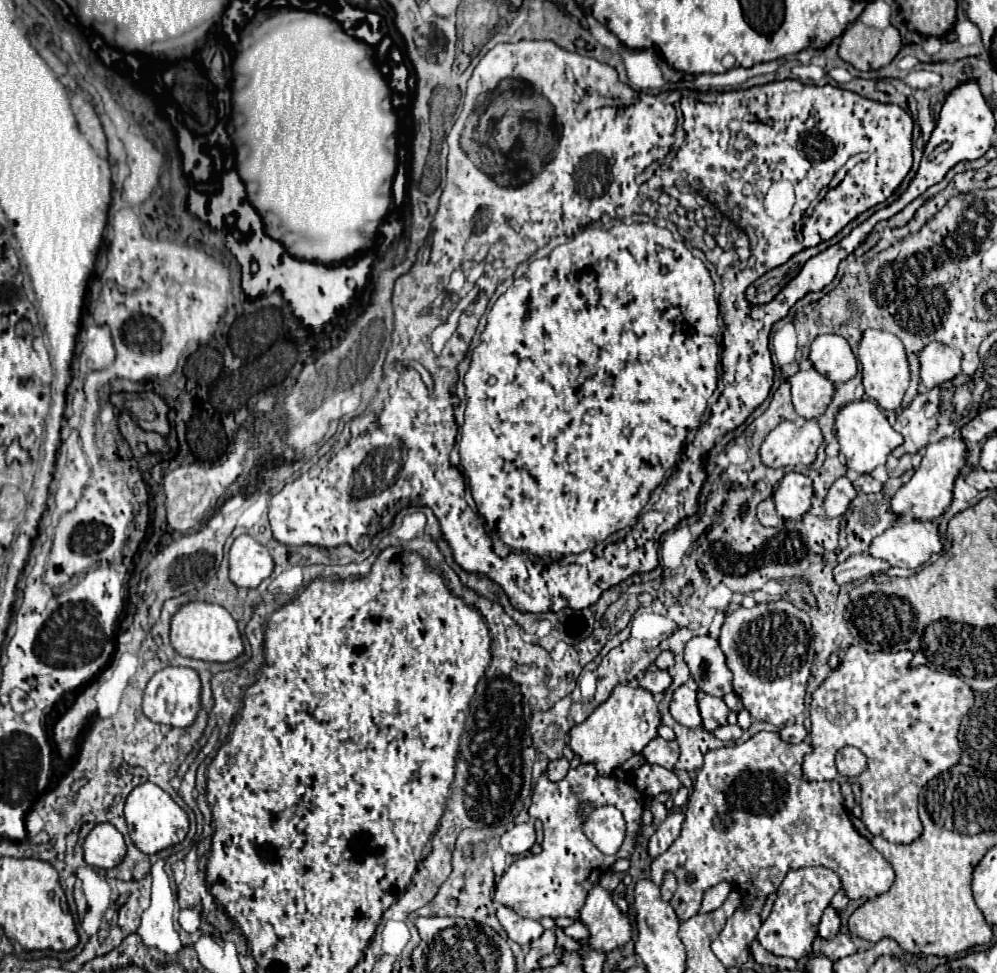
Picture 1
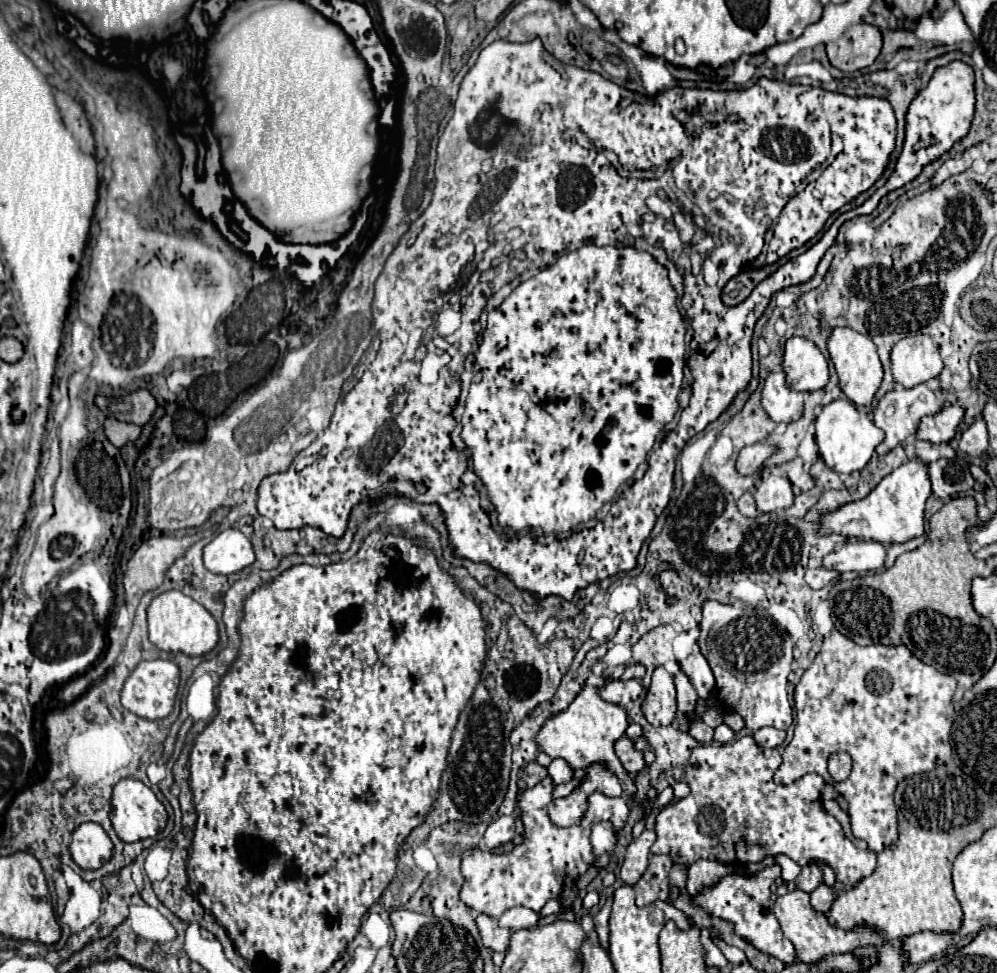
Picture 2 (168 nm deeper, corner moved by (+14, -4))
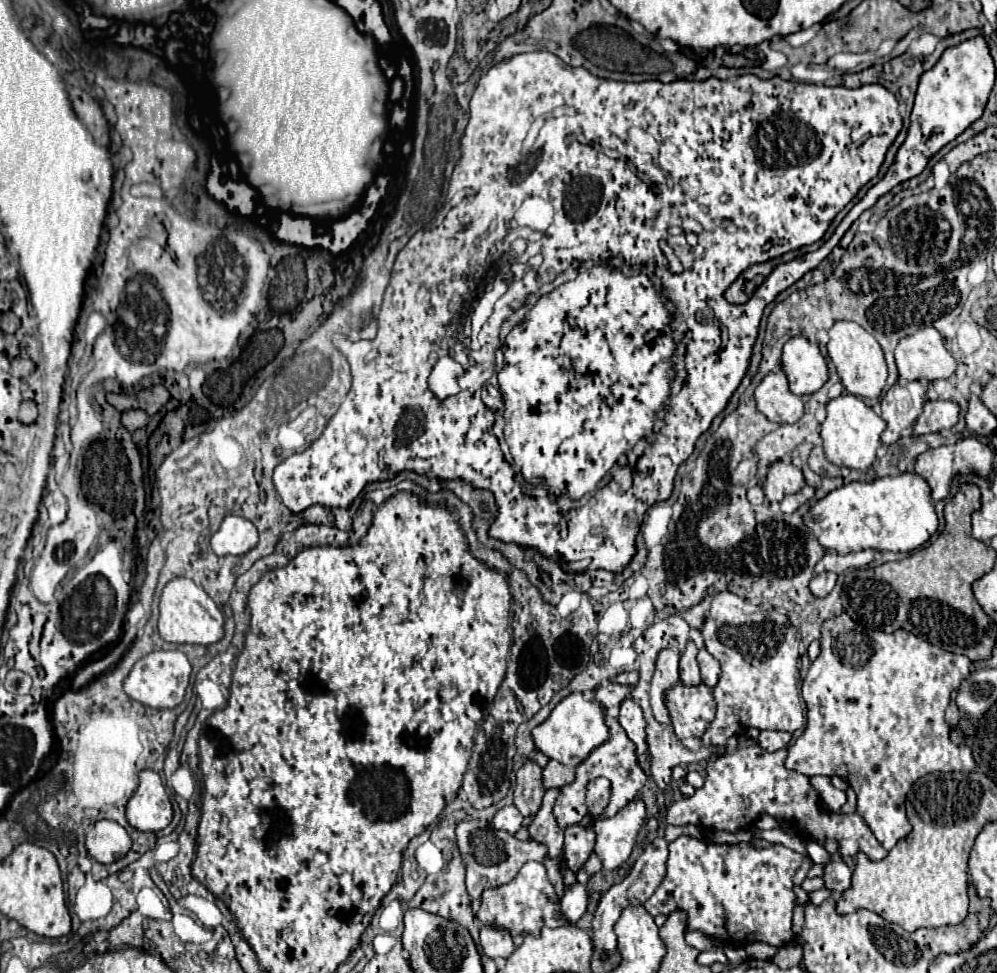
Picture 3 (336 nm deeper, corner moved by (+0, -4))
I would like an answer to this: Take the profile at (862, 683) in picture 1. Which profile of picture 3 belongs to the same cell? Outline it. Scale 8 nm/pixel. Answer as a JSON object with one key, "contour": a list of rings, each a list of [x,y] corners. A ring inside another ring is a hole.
{"contour":[[[846,613],[824,621],[822,623],[822,653],[810,665],[810,671],[808,671],[806,679],[802,681],[802,697],[804,697],[806,709],[808,709],[808,725],[806,725],[802,737],[798,737],[792,747],[788,747],[786,769],[798,771],[798,773],[802,773],[806,777],[816,777],[816,775],[832,777],[832,775],[838,775],[838,777],[846,779],[848,785],[852,785],[852,789],[858,795],[858,811],[856,813],[866,821],[866,825],[870,827],[874,837],[880,841],[880,845],[886,851],[890,851],[900,839],[904,839],[912,831],[912,825],[906,819],[904,797],[906,797],[906,793],[910,791],[912,783],[918,777],[922,777],[926,773],[936,773],[936,771],[970,771],[970,769],[974,769],[974,759],[972,757],[962,757],[962,747],[956,745],[950,739],[950,733],[952,731],[960,733],[960,729],[948,725],[946,719],[944,719],[944,709],[950,705],[950,693],[956,691],[968,675],[970,675],[970,659],[968,657],[946,653],[944,649],[938,649],[938,647],[934,647],[934,645],[922,641],[920,637],[916,637],[912,633],[906,633],[902,629],[898,633],[892,633],[892,635],[878,633],[878,631],[868,631],[868,629],[862,629],[858,623],[854,623]]]}

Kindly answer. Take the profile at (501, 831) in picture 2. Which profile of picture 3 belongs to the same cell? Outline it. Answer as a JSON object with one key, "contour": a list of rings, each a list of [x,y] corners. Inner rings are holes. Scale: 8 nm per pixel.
{"contour":[[[510,805],[510,807],[504,807],[496,817],[494,817],[494,821],[492,821],[492,825],[496,827],[496,829],[504,829],[504,831],[508,831],[510,835],[514,835],[520,827],[522,827],[522,815],[520,815],[520,811],[514,807],[514,805]]]}

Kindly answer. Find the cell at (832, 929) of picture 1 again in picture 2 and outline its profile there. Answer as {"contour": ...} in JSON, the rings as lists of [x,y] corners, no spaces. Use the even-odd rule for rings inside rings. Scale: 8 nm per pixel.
{"contour":[[[820,883],[812,893],[810,893],[810,903],[816,911],[822,911],[822,913],[828,913],[830,907],[832,907],[832,901],[834,901],[834,887],[826,885],[826,883]]]}

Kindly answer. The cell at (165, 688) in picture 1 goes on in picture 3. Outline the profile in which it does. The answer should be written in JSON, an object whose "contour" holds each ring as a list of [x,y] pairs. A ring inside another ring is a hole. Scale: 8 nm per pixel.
{"contour":[[[154,651],[140,659],[124,681],[124,691],[130,699],[148,705],[152,709],[174,709],[184,701],[186,687],[190,683],[192,665],[182,651]]]}

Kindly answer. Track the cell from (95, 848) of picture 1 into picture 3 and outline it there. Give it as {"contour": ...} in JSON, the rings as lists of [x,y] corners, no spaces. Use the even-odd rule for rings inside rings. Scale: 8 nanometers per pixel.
{"contour":[[[96,821],[86,833],[86,849],[98,863],[114,863],[130,851],[130,835],[116,821]]]}

